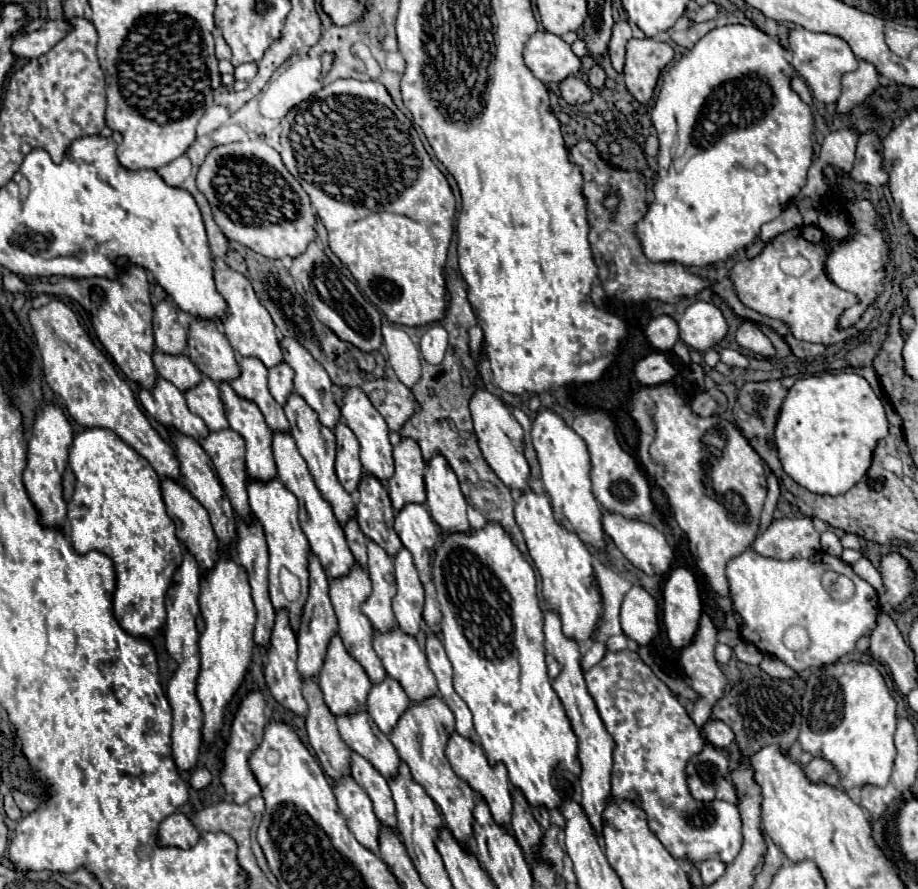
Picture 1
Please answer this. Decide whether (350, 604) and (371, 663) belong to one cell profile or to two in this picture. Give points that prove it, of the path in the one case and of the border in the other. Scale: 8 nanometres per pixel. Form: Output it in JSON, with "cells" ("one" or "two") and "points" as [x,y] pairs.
{"cells":"one","points":[[362,633]]}

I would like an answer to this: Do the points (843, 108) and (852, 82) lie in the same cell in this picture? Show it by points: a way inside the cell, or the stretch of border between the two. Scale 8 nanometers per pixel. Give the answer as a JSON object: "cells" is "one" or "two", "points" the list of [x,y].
{"cells":"one","points":[[848,94]]}

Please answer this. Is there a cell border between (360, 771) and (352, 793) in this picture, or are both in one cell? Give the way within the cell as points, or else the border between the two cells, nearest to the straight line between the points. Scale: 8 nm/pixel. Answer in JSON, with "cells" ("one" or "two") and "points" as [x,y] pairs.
{"cells":"two","points":[[350,774],[371,798],[375,815],[377,815],[381,823]]}

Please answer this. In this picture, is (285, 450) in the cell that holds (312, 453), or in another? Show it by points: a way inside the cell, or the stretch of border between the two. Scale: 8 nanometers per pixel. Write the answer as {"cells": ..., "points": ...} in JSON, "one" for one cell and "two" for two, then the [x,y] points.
{"cells":"two","points":[[290,431],[301,457],[307,462],[307,467],[319,491],[321,491],[321,495],[331,503],[337,521],[344,526]]}

